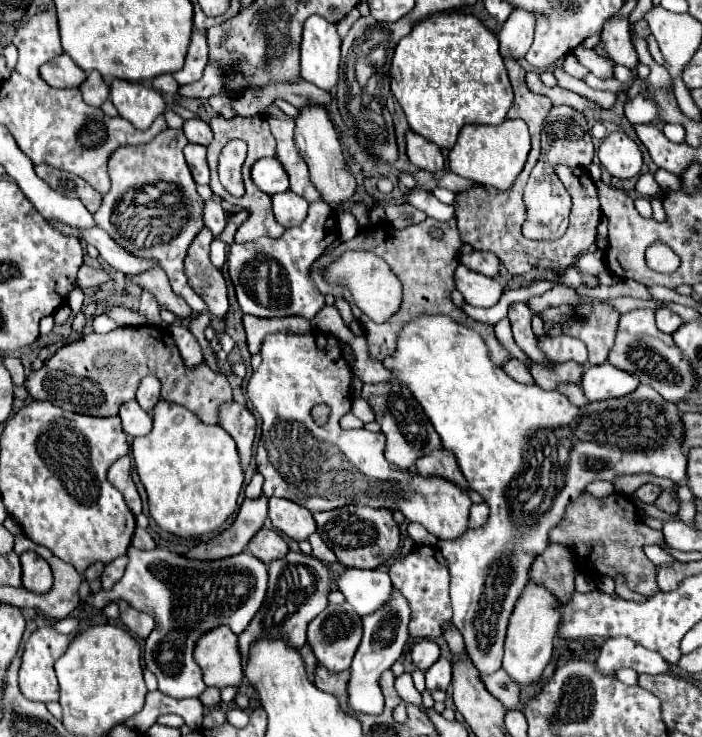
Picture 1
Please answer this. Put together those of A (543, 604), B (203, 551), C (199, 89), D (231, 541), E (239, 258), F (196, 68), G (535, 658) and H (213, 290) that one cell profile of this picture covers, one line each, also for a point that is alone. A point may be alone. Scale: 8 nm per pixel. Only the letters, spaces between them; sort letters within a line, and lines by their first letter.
A G
B D
C
E
F
H

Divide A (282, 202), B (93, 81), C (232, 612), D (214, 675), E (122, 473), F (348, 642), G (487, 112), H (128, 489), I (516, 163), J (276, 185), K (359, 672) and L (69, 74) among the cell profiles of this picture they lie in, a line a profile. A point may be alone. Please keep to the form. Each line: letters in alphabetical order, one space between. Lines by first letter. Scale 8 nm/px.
A
B
C
D
E H
F
G
I
J
K
L

